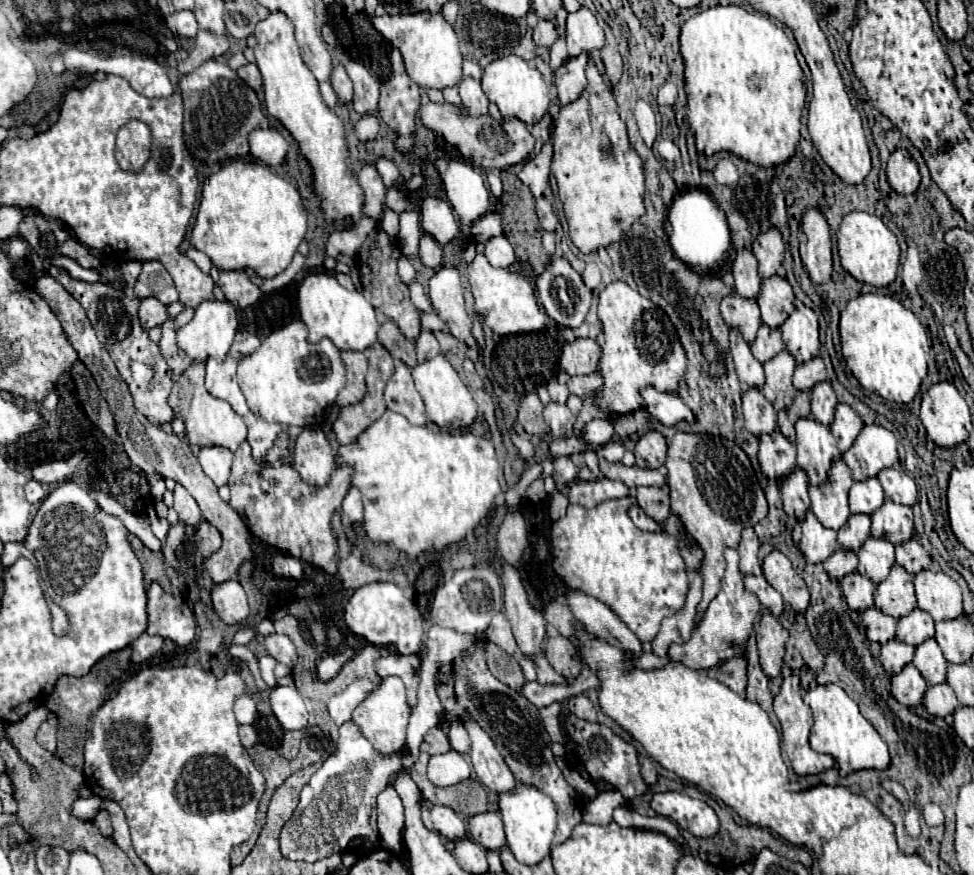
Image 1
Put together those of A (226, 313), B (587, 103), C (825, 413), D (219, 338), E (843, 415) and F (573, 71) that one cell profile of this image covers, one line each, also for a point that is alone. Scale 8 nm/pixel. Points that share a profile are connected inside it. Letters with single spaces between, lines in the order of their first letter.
A D
B
C
E
F

